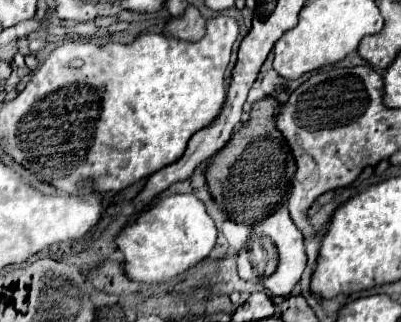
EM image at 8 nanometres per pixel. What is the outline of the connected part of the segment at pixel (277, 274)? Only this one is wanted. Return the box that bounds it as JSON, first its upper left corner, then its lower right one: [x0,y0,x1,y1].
[238,205,306,295]

